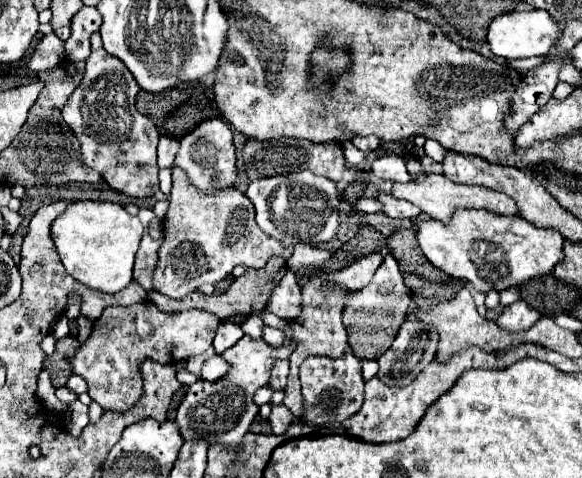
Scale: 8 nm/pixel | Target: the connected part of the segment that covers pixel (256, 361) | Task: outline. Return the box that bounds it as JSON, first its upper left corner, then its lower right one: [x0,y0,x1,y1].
[177,335,295,449]

